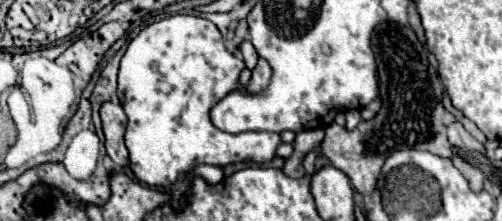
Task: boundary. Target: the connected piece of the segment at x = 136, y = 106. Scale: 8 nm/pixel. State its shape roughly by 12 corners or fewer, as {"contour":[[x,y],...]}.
{"contour":[[200,16],[144,28],[118,72],[134,176],[256,160],[210,108],[244,62]]}

